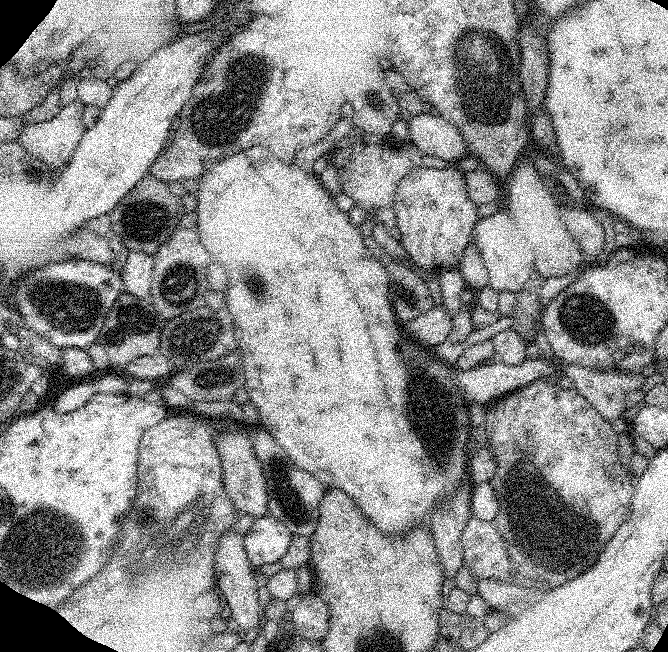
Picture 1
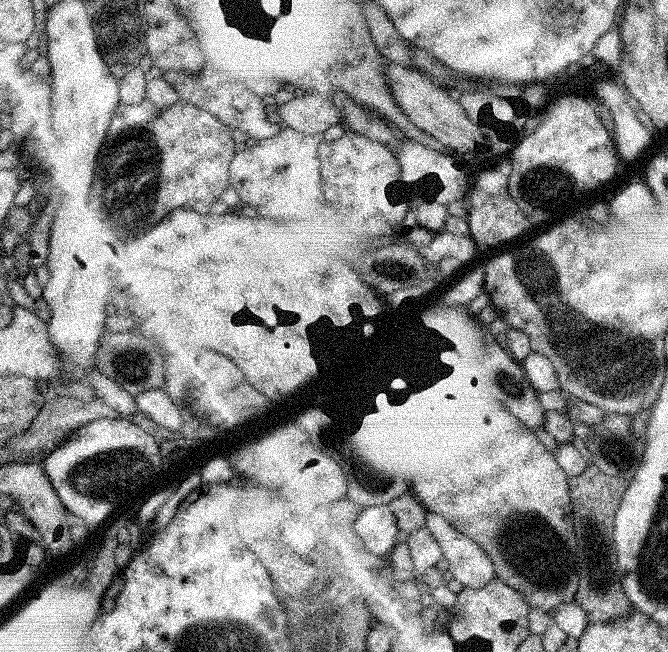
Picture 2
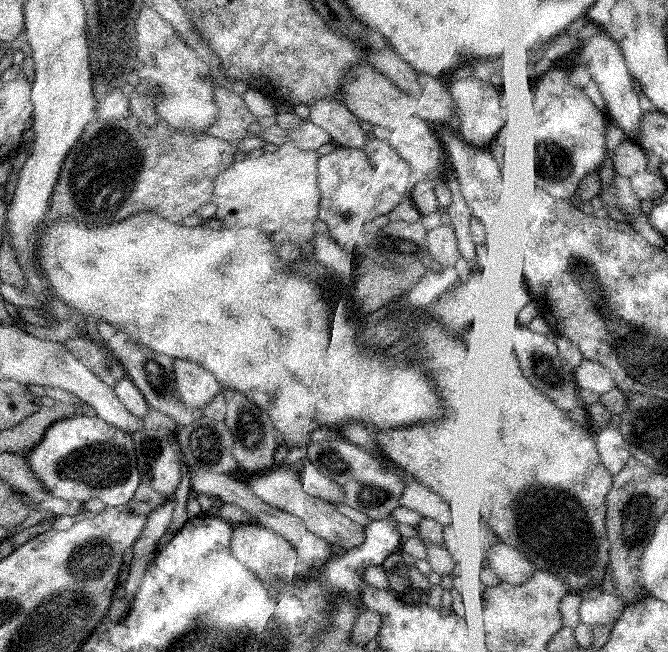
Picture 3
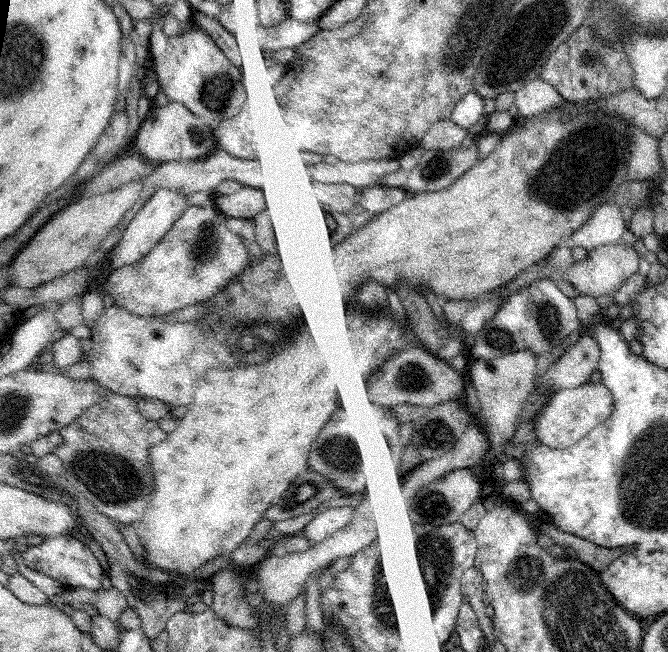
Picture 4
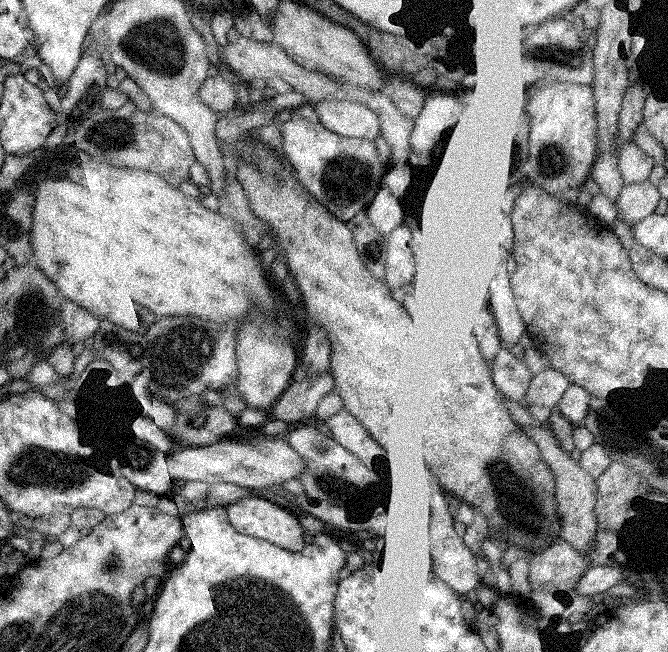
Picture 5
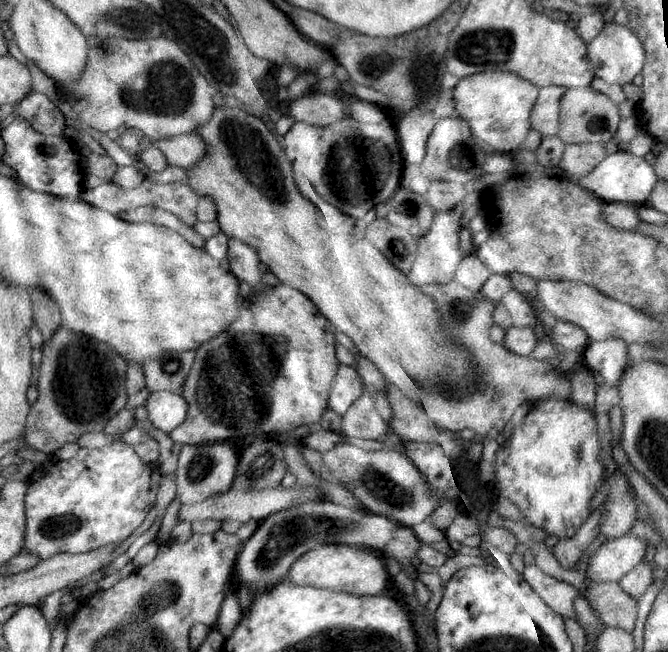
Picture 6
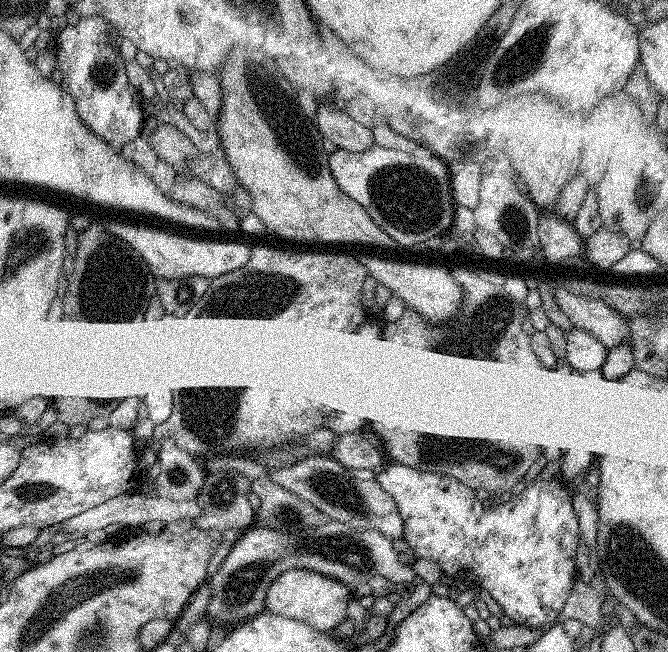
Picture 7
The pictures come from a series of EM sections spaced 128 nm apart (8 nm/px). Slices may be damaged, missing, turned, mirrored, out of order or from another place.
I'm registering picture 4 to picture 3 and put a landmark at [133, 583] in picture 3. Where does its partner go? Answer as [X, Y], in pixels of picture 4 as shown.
[560, 546]

